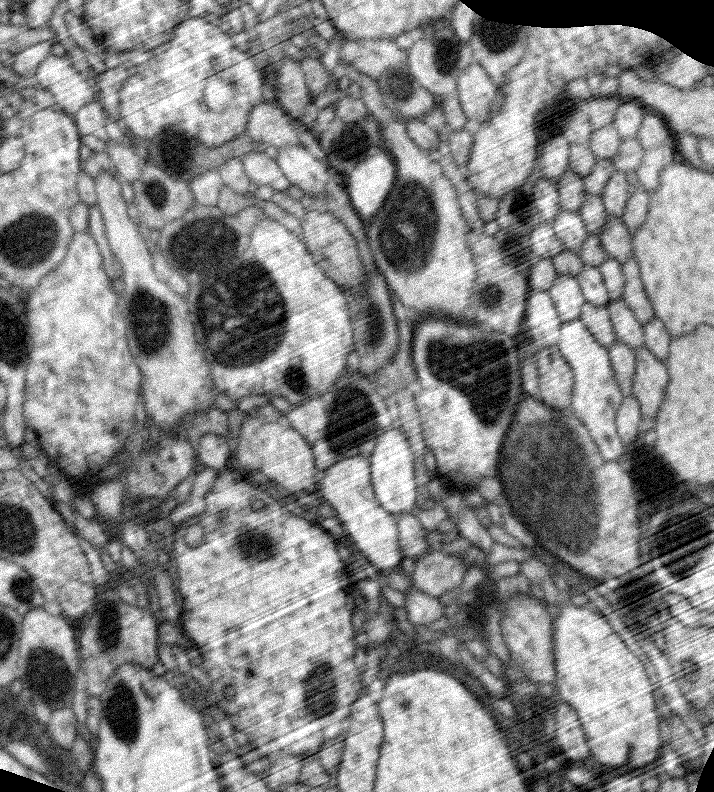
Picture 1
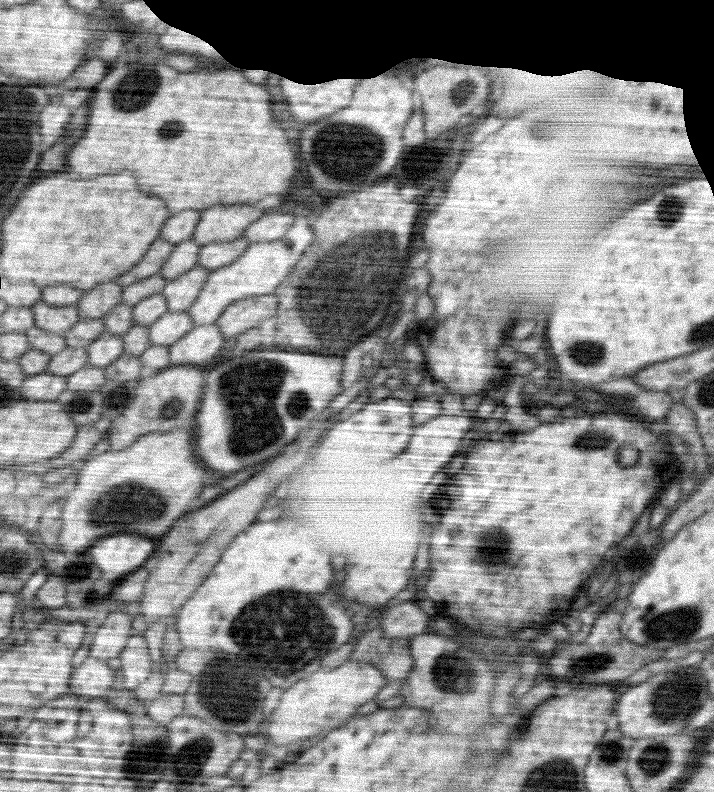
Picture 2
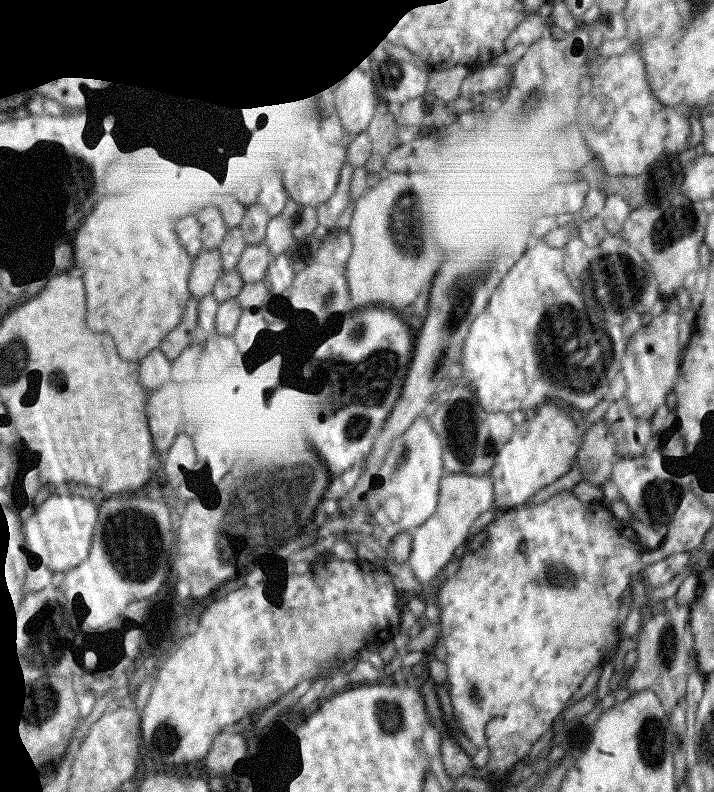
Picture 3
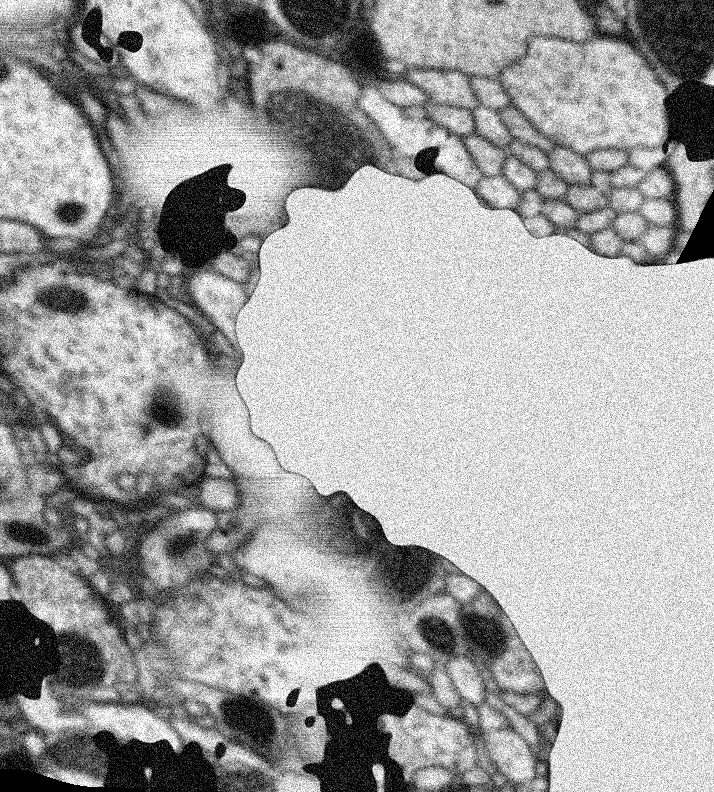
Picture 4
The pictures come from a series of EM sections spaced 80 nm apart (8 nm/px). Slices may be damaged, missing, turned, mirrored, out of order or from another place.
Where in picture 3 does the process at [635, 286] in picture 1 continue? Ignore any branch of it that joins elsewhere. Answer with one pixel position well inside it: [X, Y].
[175, 343]

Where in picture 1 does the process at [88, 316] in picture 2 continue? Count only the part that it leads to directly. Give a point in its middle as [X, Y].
[613, 237]

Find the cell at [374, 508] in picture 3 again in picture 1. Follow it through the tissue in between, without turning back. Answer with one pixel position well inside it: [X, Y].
[392, 472]

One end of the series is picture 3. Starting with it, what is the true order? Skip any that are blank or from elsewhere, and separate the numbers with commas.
3, 2, 4, 1

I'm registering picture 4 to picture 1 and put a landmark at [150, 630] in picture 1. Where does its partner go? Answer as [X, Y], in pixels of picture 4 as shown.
[52, 475]

